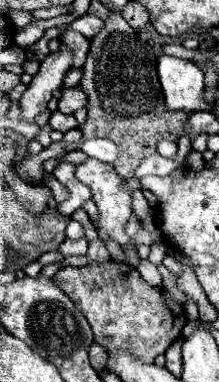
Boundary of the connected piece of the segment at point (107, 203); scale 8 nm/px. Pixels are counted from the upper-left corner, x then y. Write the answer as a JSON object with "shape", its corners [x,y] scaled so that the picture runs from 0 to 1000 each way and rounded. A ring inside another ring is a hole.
{"shape":[[[402,411],[384,427],[347,432],[338,458],[365,479],[420,495],[420,521],[447,542],[447,594],[548,641],[575,641],[594,620],[566,610],[566,599],[603,568],[603,495],[584,490],[575,469],[557,469],[511,432],[484,432],[475,421],[447,421],[429,411]]]}

